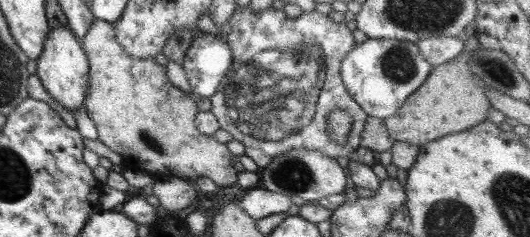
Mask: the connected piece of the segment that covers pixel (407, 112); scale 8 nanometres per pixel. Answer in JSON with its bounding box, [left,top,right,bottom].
[383,34,492,146]

